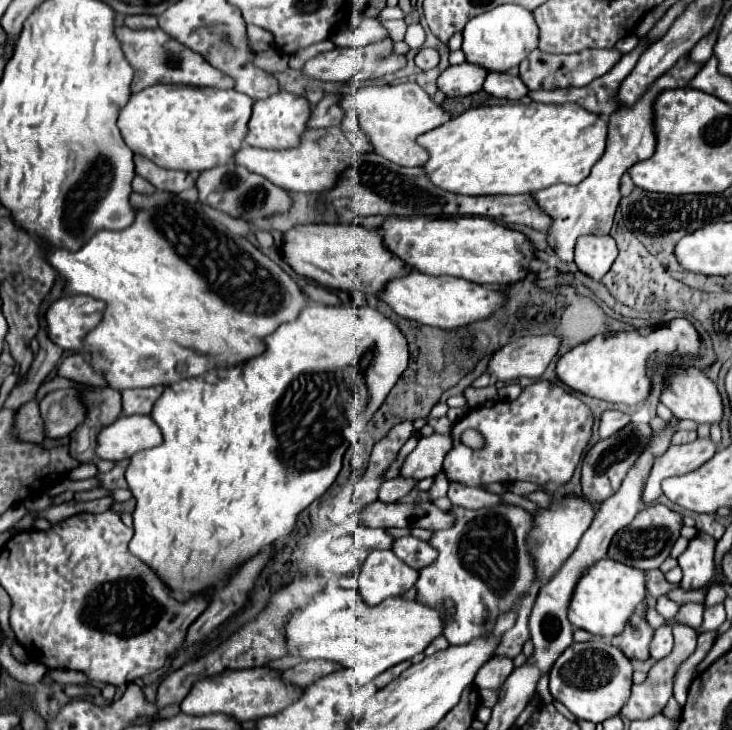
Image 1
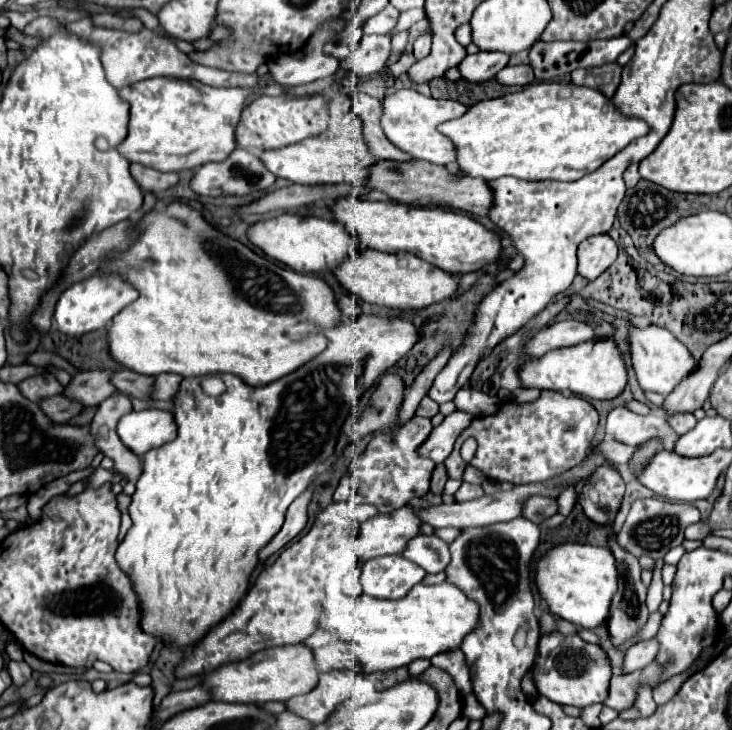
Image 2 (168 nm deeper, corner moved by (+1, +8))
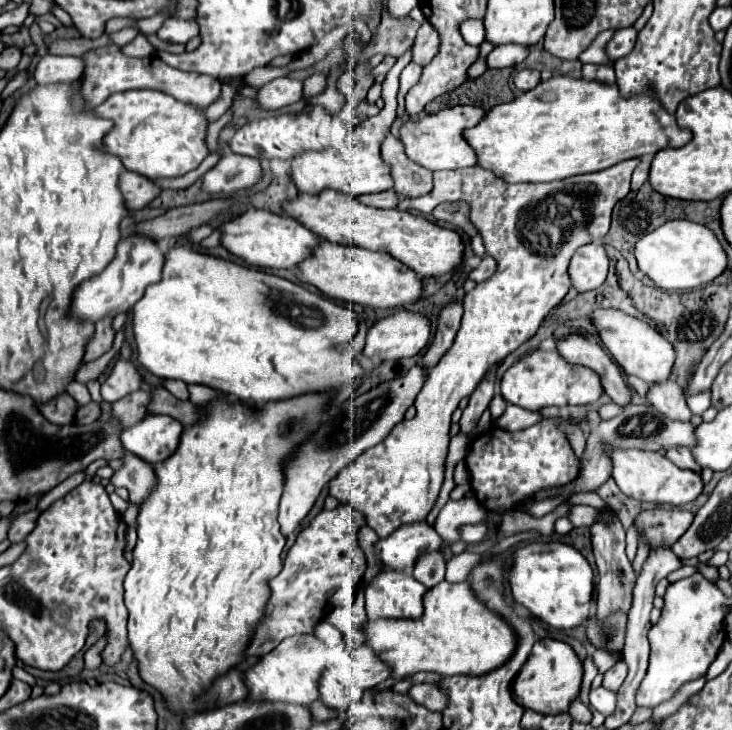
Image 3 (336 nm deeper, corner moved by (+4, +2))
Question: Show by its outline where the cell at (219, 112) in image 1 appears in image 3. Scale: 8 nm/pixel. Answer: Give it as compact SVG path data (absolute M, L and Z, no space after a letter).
M157 90L119 92L119 94L109 96L95 110L103 118L113 120L113 130L109 130L109 134L105 136L105 150L109 150L109 154L121 158L121 162L123 162L123 166L127 170L137 172L137 174L141 174L141 176L145 176L149 180L183 176L183 174L195 170L203 162L203 158L209 154L207 144L205 144L207 120L203 116L203 112L189 106L189 104L183 104L183 102L175 100L169 94L163 94L163 92L157 92Z

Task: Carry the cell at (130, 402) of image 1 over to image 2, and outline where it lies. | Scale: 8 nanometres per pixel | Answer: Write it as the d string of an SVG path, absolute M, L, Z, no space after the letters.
M158 374L154 378L154 388L152 388L150 398L152 400L170 400L178 390L180 380L182 380L182 376L178 376L178 374Z

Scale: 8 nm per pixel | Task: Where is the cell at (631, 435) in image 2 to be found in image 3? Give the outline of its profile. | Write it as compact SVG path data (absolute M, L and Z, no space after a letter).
M673 448L665 456L671 462L675 462L675 466L679 466L683 470L693 470L693 472L701 474L701 466L697 466L697 462L695 462L695 458L693 458L693 454L691 454L689 448Z

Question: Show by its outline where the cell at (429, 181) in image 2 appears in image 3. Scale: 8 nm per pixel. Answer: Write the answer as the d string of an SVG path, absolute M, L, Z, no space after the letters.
M453 202L453 204L441 204L433 210L433 218L441 222L449 222L457 228L461 228L467 236L475 236L477 228L469 220L469 206L465 202Z

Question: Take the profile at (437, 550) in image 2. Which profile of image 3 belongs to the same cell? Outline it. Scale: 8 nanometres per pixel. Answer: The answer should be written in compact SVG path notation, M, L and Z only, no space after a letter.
M431 552L419 558L413 568L413 576L427 588L433 588L445 578L445 560L441 552Z

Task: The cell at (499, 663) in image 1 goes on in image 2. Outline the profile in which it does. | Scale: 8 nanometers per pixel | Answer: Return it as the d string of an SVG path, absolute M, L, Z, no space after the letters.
M458 649L452 652L440 652L432 656L432 666L438 666L446 670L455 680L456 688L462 696L472 693L472 682L470 670L466 664L465 656L462 650Z

